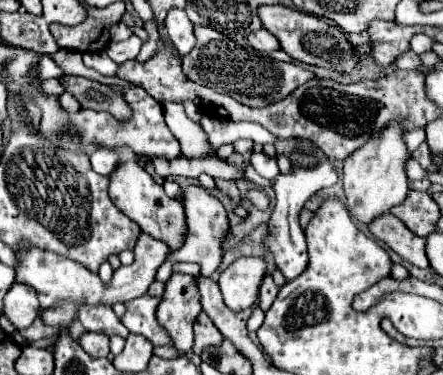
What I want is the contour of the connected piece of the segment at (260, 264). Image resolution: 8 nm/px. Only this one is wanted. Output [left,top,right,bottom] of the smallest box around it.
[218,257,266,311]

